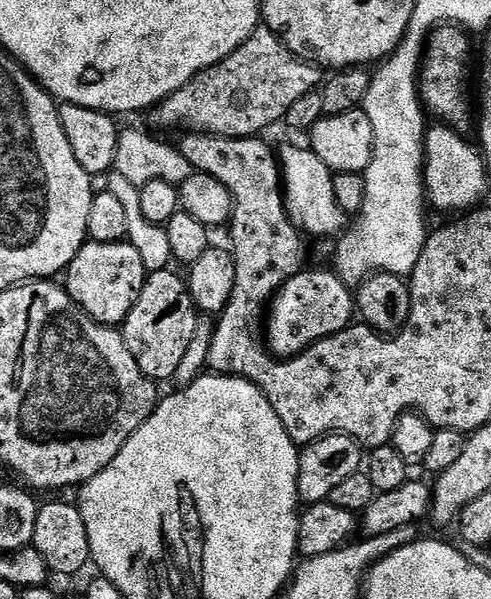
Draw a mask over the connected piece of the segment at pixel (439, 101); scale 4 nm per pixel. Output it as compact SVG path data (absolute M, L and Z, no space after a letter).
M440 25L428 34L423 61L419 72L419 97L425 108L426 114L440 124L463 133L466 132L467 122L473 119L473 103L467 100L467 62L471 59L471 43L468 32L462 27L454 25Z

